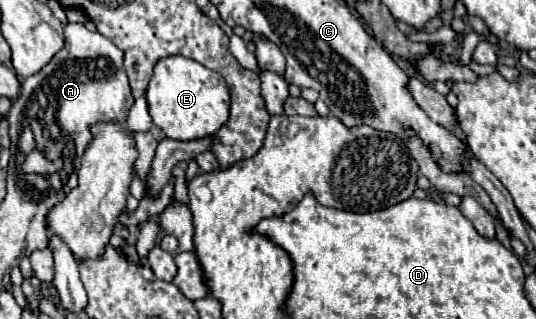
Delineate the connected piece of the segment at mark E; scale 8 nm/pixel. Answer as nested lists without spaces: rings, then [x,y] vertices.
[[[165,57],[155,65],[153,77],[149,81],[147,87],[147,105],[149,105],[149,115],[153,119],[153,123],[165,131],[165,135],[169,139],[179,139],[179,141],[193,141],[193,139],[201,139],[207,135],[215,135],[229,119],[229,87],[225,83],[225,79],[217,73],[211,71],[207,67],[203,67],[201,63],[187,59],[187,57]]]

